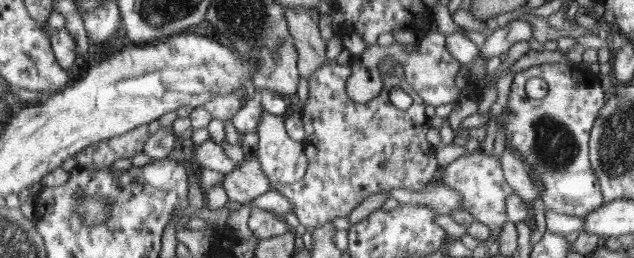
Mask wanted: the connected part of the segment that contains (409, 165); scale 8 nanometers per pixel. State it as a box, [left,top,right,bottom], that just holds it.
[276,56,438,227]

